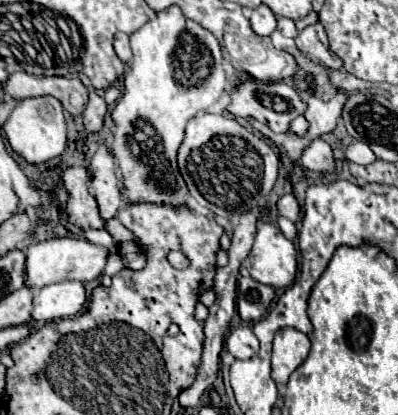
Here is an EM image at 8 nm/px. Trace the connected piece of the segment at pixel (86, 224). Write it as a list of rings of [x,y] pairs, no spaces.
[[[84,166],[64,168],[60,176],[60,184],[68,192],[64,216],[68,218],[68,222],[80,228],[100,228],[102,224],[96,198],[88,190],[90,180],[92,180],[92,174]]]

